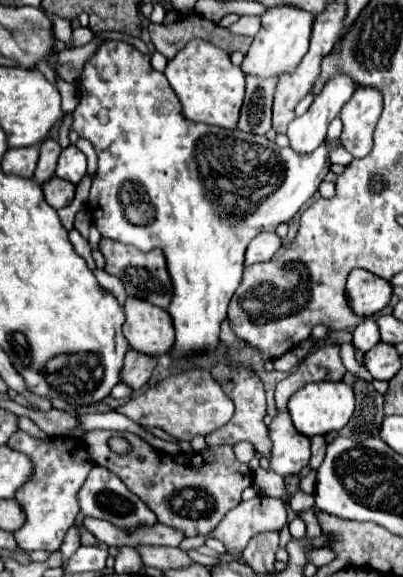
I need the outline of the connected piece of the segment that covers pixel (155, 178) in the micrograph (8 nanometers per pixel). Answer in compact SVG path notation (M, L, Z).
M117 40L105 42L85 64L79 80L79 106L73 118L71 128L93 144L99 158L87 206L101 236L131 244L143 252L159 248L167 258L173 282L169 314L175 326L171 358L185 360L213 354L219 346L219 332L227 318L229 300L243 278L249 242L257 234L273 232L277 224L289 222L313 198L319 184L307 182L323 182L331 166L329 152L341 146L341 140L325 140L311 154L299 154L291 148L279 148L265 136L191 122L183 118L181 104L165 74L153 70L149 56Z

